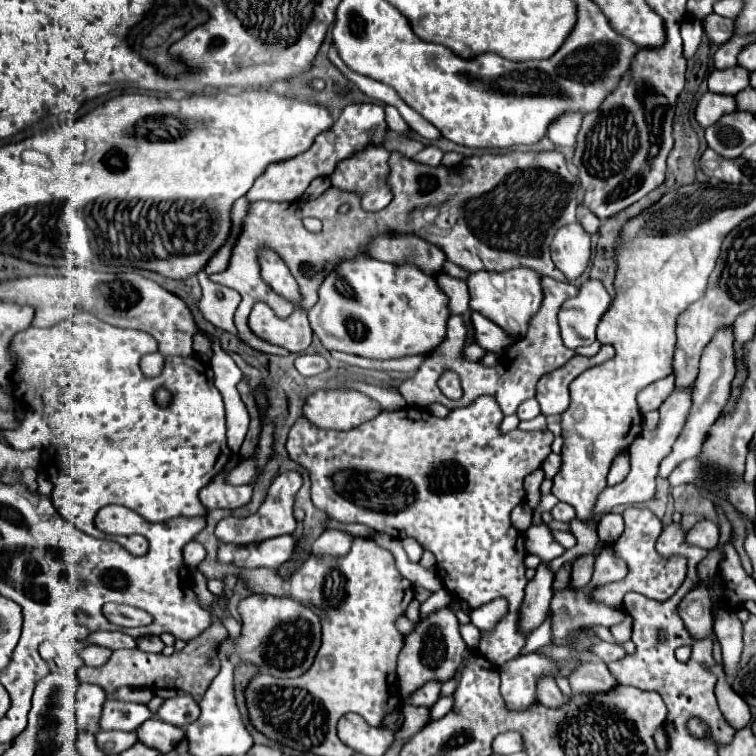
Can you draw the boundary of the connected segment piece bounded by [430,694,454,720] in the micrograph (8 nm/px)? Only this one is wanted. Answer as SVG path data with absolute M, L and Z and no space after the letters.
M450 694L450 696L440 696L440 700L432 706L432 720L436 720L436 718L440 718L440 716L444 716L448 710L452 710L452 704L454 704L454 696Z

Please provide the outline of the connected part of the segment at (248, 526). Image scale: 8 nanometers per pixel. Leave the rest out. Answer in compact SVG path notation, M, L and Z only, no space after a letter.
M288 470L288 472L280 474L274 480L274 484L270 486L268 498L262 504L262 508L256 514L246 516L246 518L228 516L228 518L220 520L218 526L216 526L216 538L220 542L224 542L224 544L240 544L240 546L246 546L246 544L262 542L262 540L276 538L276 536L282 536L282 534L292 534L294 528L296 528L296 520L294 520L294 514L292 514L292 504L294 504L294 494L298 492L300 486L302 486L300 472Z

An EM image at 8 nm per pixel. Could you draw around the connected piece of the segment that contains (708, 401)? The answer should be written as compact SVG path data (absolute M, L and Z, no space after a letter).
M734 328L718 330L718 334L714 334L714 342L710 342L710 346L706 346L706 350L702 352L700 372L698 372L696 386L694 386L694 406L690 410L690 416L686 420L686 426L684 426L680 438L672 446L672 452L662 460L662 466L658 466L660 478L668 478L668 474L682 460L694 458L700 452L700 446L702 446L702 440L704 440L708 428L714 424L714 420L722 414L724 406L728 404L734 374L736 374L736 366L734 366Z

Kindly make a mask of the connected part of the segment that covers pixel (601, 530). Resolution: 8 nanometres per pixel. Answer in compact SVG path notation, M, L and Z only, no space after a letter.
M606 514L600 522L598 522L598 536L602 542L614 542L624 530L624 520L620 514Z

